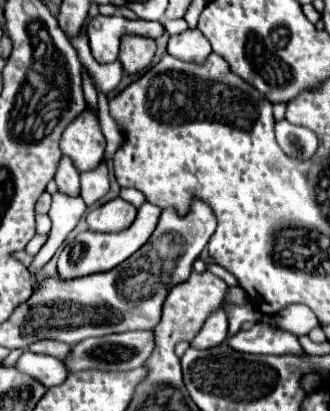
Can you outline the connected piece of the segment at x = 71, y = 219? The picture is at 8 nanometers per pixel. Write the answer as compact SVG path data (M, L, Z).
M61 192L53 194L53 204L51 204L51 210L49 210L49 216L53 220L53 228L49 232L49 240L45 242L45 246L39 250L39 254L33 258L33 262L29 266L31 276L35 276L37 270L41 270L53 258L53 254L57 252L61 242L77 226L85 208L87 206L85 206L83 198L69 198Z

